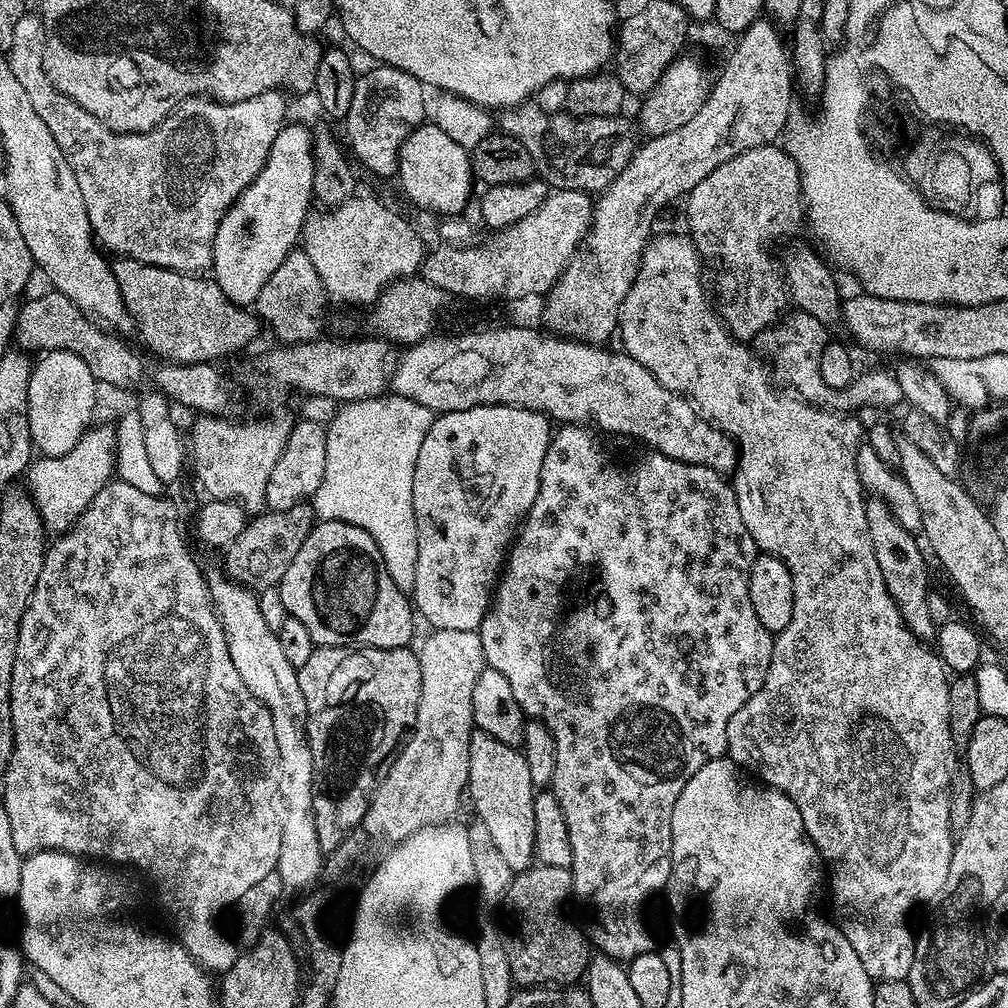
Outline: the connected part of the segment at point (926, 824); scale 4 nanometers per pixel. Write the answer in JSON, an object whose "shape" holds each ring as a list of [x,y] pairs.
{"shape":[[[653,235],[640,256],[640,269],[636,281],[632,283],[632,289],[628,291],[620,307],[618,340],[624,343],[621,344],[623,351],[627,352],[630,358],[642,362],[642,366],[646,366],[646,370],[659,384],[666,386],[666,390],[677,392],[684,399],[690,400],[693,408],[705,420],[732,438],[738,455],[730,483],[736,495],[738,514],[742,514],[742,522],[746,522],[746,530],[750,530],[750,538],[754,538],[757,549],[761,553],[777,556],[786,566],[786,570],[790,570],[790,578],[794,582],[794,614],[790,614],[790,626],[775,633],[770,666],[766,670],[766,678],[758,694],[754,694],[754,698],[750,698],[750,702],[746,702],[746,706],[742,706],[742,710],[738,710],[738,714],[730,718],[726,756],[745,773],[753,772],[756,776],[752,776],[757,781],[763,782],[769,788],[777,788],[790,798],[790,802],[794,802],[794,806],[798,806],[804,829],[808,831],[812,845],[818,849],[821,861],[826,865],[827,879],[828,876],[832,879],[832,908],[836,911],[834,923],[842,930],[846,942],[854,946],[854,954],[858,954],[862,966],[866,966],[866,974],[876,982],[907,980],[910,962],[916,960],[916,936],[908,929],[908,911],[919,900],[932,900],[934,894],[942,890],[946,874],[950,874],[952,861],[954,832],[948,801],[948,787],[954,765],[948,697],[950,676],[939,655],[906,626],[894,598],[890,598],[890,590],[886,590],[886,582],[882,582],[882,570],[878,570],[878,558],[874,558],[874,546],[870,546],[870,530],[864,509],[866,493],[856,469],[856,455],[862,443],[862,430],[860,434],[859,426],[852,420],[843,420],[840,417],[843,415],[808,404],[779,387],[772,388],[769,365],[759,355],[756,357],[748,349],[750,347],[747,343],[737,340],[720,319],[717,309],[713,305],[712,308],[708,305],[708,296],[704,293],[703,282],[700,281],[700,268],[702,269],[700,254],[687,235]]]}

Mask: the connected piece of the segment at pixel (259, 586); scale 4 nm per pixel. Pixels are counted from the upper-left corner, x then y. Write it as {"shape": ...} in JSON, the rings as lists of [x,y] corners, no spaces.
{"shape":[[[302,502],[292,508],[270,510],[255,515],[245,523],[245,528],[238,538],[225,549],[225,575],[237,584],[260,594],[264,590],[275,589],[298,550],[302,548],[302,543],[309,536],[313,523],[314,513],[311,505]]]}

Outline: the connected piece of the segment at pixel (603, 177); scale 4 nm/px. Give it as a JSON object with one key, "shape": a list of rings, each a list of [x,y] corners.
{"shape":[[[536,102],[517,104],[499,113],[499,131],[506,136],[512,136],[526,150],[532,159],[532,167],[538,173],[539,179],[543,180],[552,190],[578,190],[589,194],[599,194],[626,170],[630,158],[638,147],[638,128],[635,123],[627,120],[624,114],[618,116],[574,116],[567,111],[559,110],[553,116],[547,116]]]}

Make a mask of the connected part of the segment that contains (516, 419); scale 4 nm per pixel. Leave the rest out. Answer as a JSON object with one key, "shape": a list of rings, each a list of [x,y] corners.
{"shape":[[[474,406],[470,410],[458,410],[437,415],[432,421],[426,439],[422,441],[422,450],[418,450],[418,462],[414,466],[414,518],[418,526],[418,570],[414,574],[414,586],[410,596],[414,601],[417,613],[424,615],[424,620],[433,629],[441,632],[458,630],[459,632],[475,632],[488,613],[490,601],[493,599],[497,583],[501,577],[505,561],[513,545],[518,529],[524,523],[524,517],[534,506],[534,498],[538,498],[538,486],[542,474],[542,458],[546,458],[548,444],[552,440],[553,425],[543,412],[515,408],[514,406]]]}

